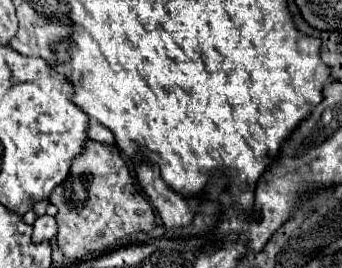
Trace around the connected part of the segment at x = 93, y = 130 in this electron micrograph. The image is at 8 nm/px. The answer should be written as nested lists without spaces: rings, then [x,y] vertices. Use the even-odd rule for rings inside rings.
[[[89,123],[89,137],[93,139],[93,141],[99,141],[99,143],[107,143],[107,145],[115,145],[115,139],[113,139],[113,133],[107,129],[107,127],[103,127],[103,125],[99,125],[99,123]]]

